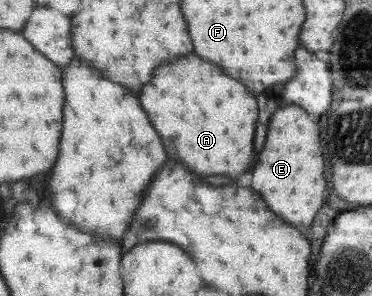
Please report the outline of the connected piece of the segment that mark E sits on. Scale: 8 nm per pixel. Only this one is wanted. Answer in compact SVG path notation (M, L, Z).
M287 106L275 110L267 126L265 146L257 154L257 162L251 170L251 188L259 192L267 208L281 216L287 224L309 226L323 204L323 192L327 186L323 178L323 156L317 124L313 124L301 108Z

